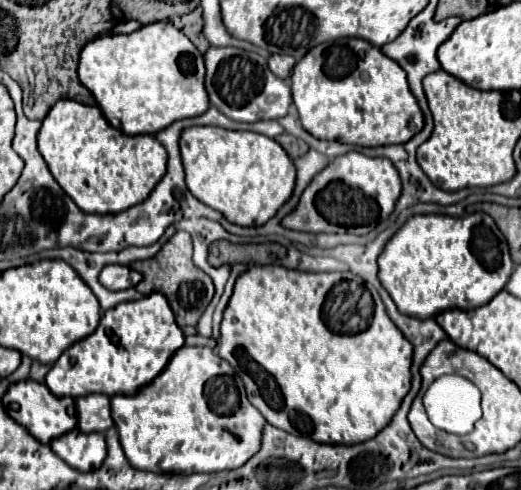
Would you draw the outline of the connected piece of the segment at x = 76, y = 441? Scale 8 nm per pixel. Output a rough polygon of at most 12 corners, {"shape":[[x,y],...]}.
{"shape":[[77,427],[51,447],[77,471],[97,469],[107,455],[105,435]]}

